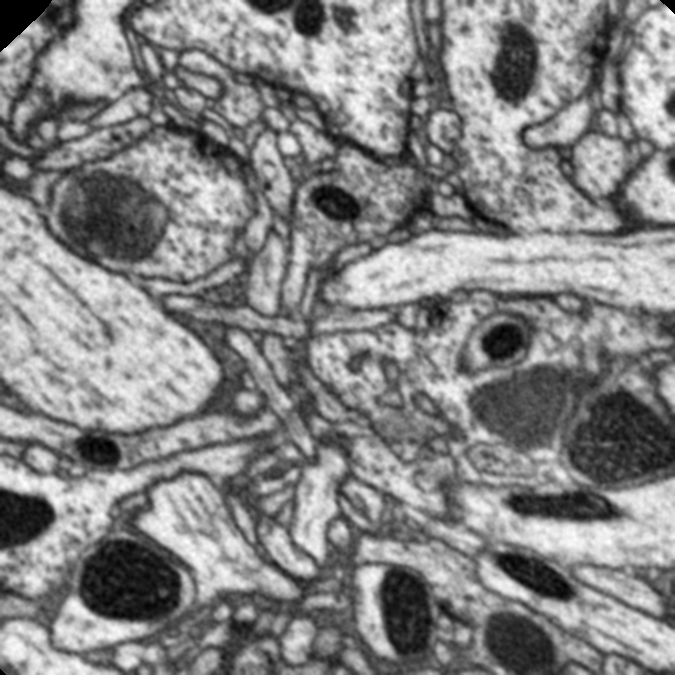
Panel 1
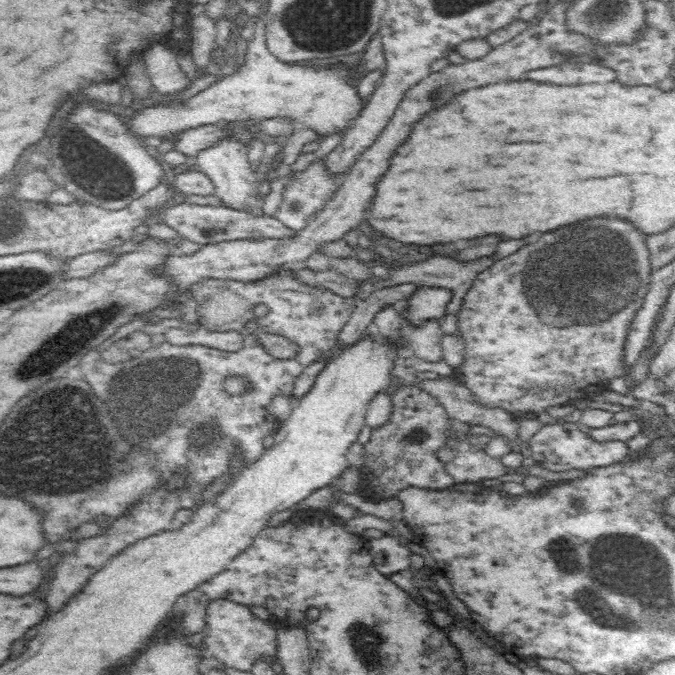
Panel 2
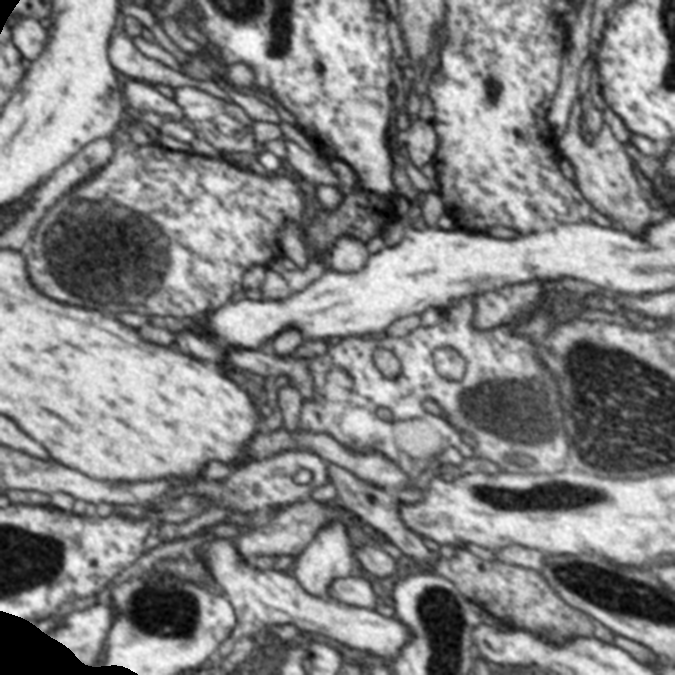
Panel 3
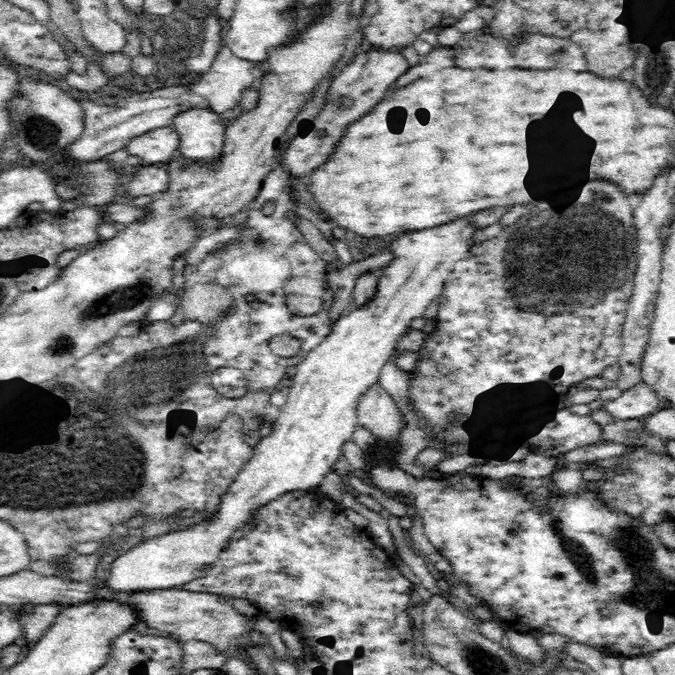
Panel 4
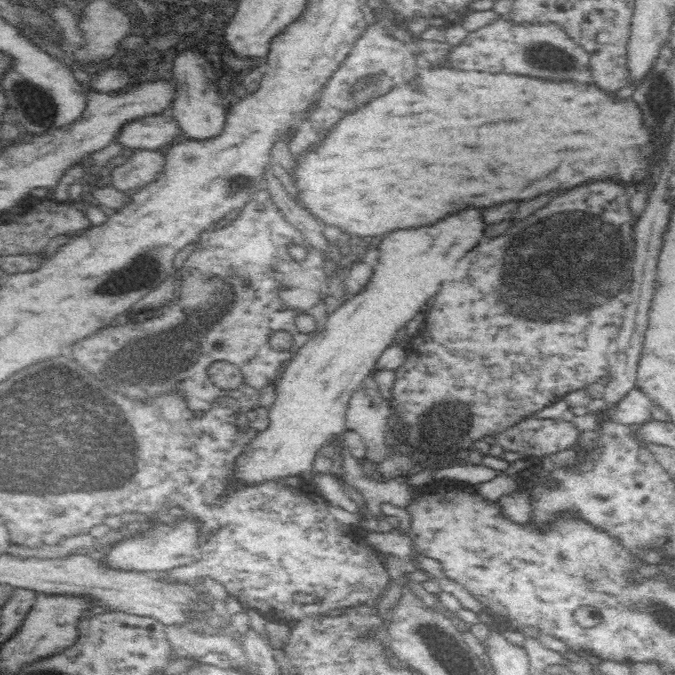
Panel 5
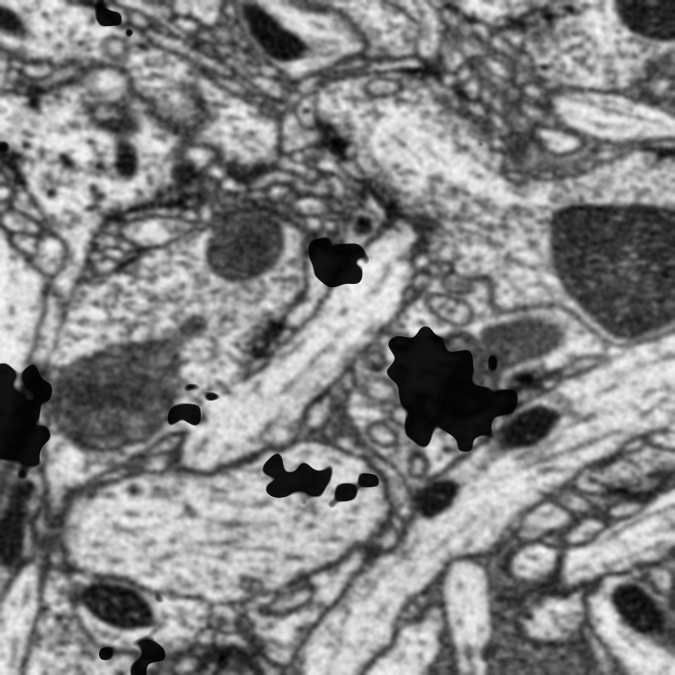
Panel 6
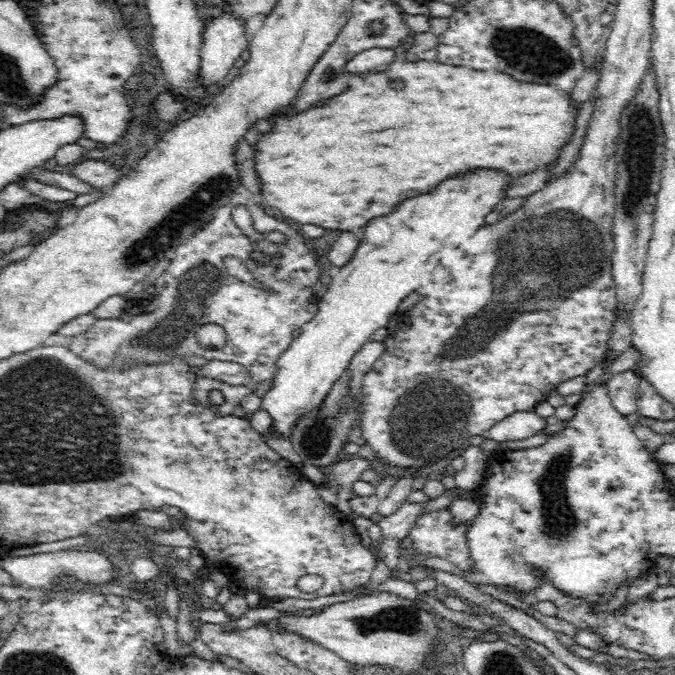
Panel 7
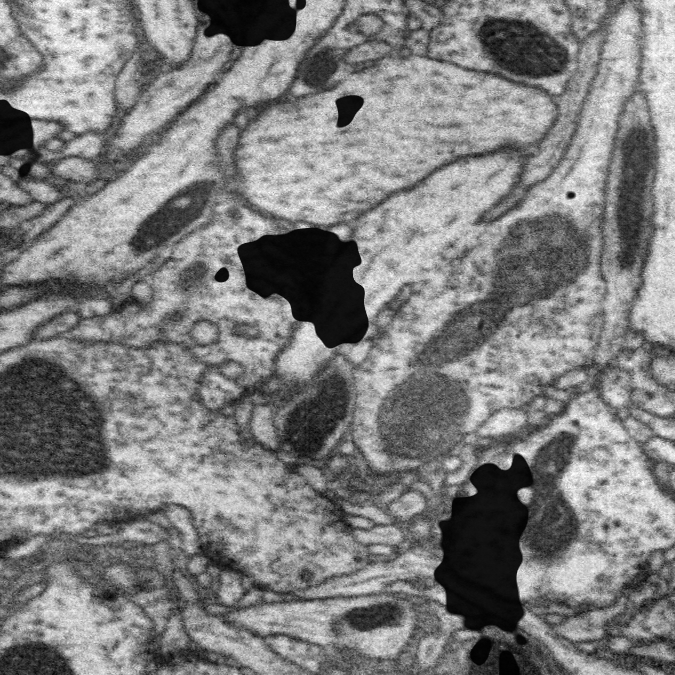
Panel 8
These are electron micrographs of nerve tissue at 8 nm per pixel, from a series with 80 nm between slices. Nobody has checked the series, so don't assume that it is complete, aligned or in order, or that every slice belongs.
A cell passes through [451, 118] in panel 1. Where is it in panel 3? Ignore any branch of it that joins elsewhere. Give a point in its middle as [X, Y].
[421, 140]

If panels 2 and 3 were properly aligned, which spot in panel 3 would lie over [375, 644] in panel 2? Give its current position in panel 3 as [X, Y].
[484, 66]

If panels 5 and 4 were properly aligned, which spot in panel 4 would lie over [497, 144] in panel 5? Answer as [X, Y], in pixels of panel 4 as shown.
[488, 137]

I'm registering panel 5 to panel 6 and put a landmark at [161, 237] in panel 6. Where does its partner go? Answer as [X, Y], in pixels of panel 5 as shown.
[521, 425]

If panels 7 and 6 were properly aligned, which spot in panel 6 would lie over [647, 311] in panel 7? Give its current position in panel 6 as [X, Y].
[27, 342]

